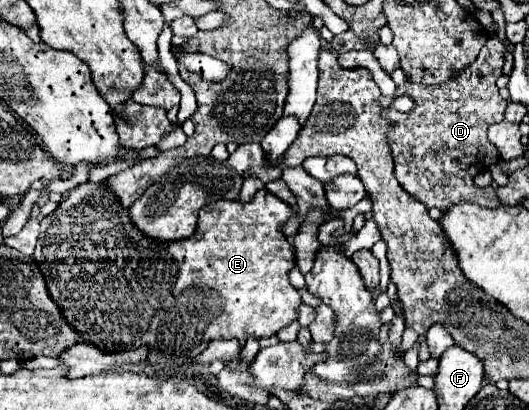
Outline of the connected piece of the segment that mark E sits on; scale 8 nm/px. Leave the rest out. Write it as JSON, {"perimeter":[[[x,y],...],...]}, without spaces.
{"perimeter":[[[86,181],[86,183],[80,183],[78,187],[74,187],[72,191],[68,191],[64,201],[58,205],[58,209],[40,221],[38,245],[36,245],[36,251],[32,257],[38,263],[44,279],[46,279],[46,289],[54,297],[54,303],[62,309],[62,315],[66,317],[66,321],[70,325],[74,325],[74,331],[80,335],[78,341],[98,345],[100,349],[106,349],[110,353],[114,349],[138,349],[138,347],[146,345],[148,347],[148,365],[152,365],[158,375],[166,375],[182,365],[192,363],[208,347],[208,343],[214,339],[238,339],[240,345],[244,345],[248,337],[254,337],[254,339],[272,337],[296,319],[296,309],[302,301],[300,301],[300,293],[288,281],[288,273],[296,265],[296,257],[294,257],[292,241],[288,241],[288,237],[282,231],[284,223],[292,215],[294,215],[294,209],[290,205],[286,205],[282,199],[274,197],[266,189],[260,189],[250,203],[220,199],[220,201],[212,201],[210,205],[202,207],[196,233],[192,237],[188,237],[186,241],[170,241],[170,243],[168,241],[154,241],[152,237],[146,237],[144,233],[140,233],[136,229],[136,225],[130,221],[128,209],[118,205],[118,197],[114,197],[114,193],[106,185],[106,181],[98,181],[98,183]]]}

